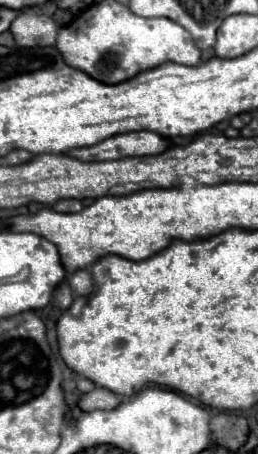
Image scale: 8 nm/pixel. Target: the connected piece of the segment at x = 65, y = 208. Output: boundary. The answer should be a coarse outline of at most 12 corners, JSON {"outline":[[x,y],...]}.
{"outline":[[59,200],[53,208],[57,212],[79,212],[79,200]]}

